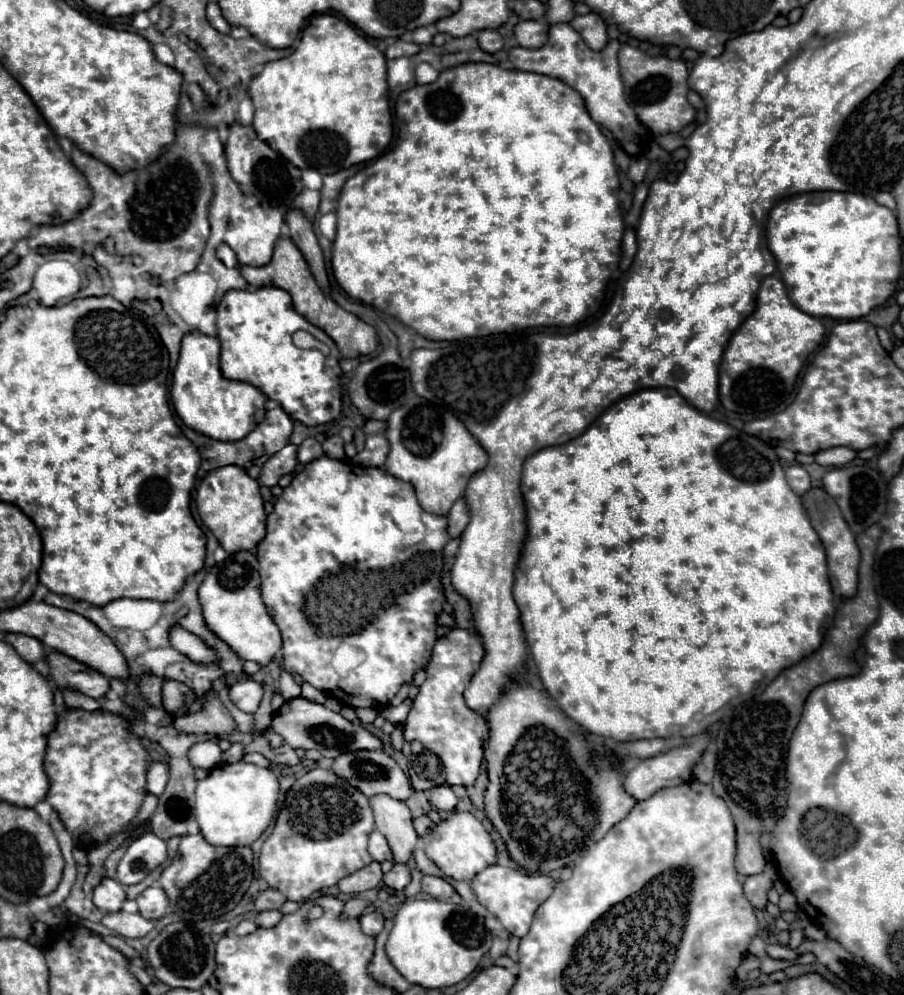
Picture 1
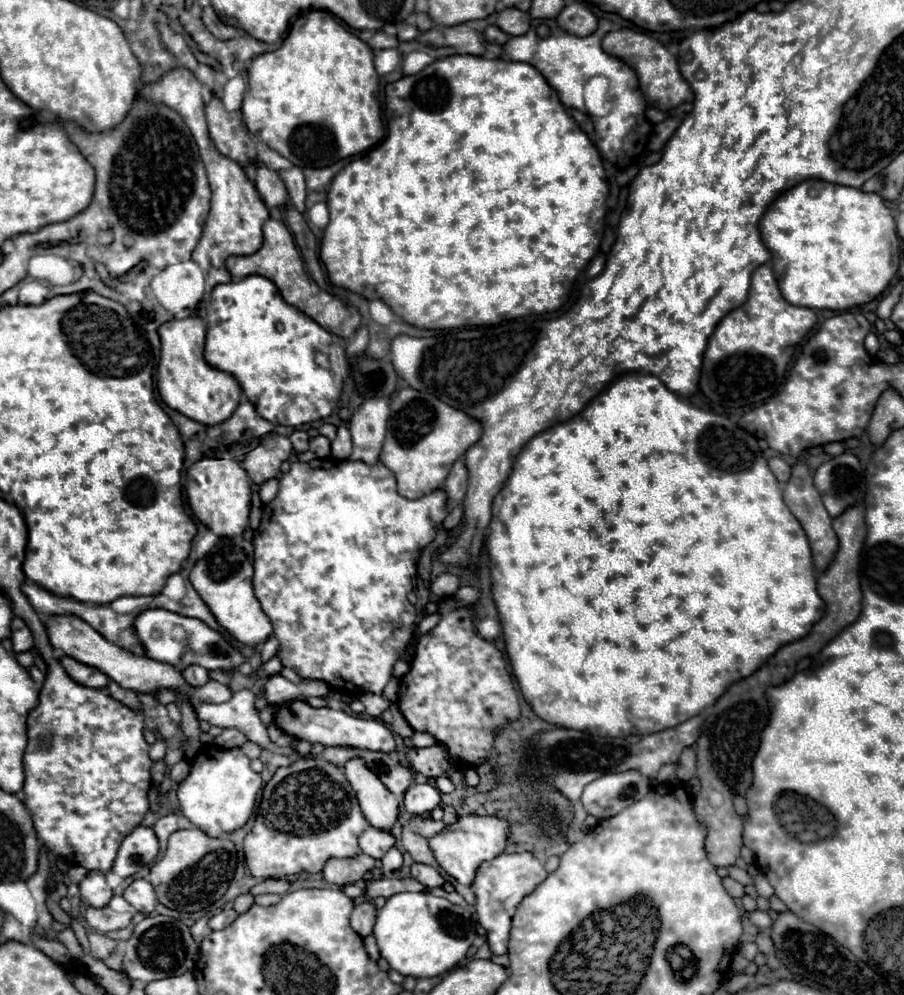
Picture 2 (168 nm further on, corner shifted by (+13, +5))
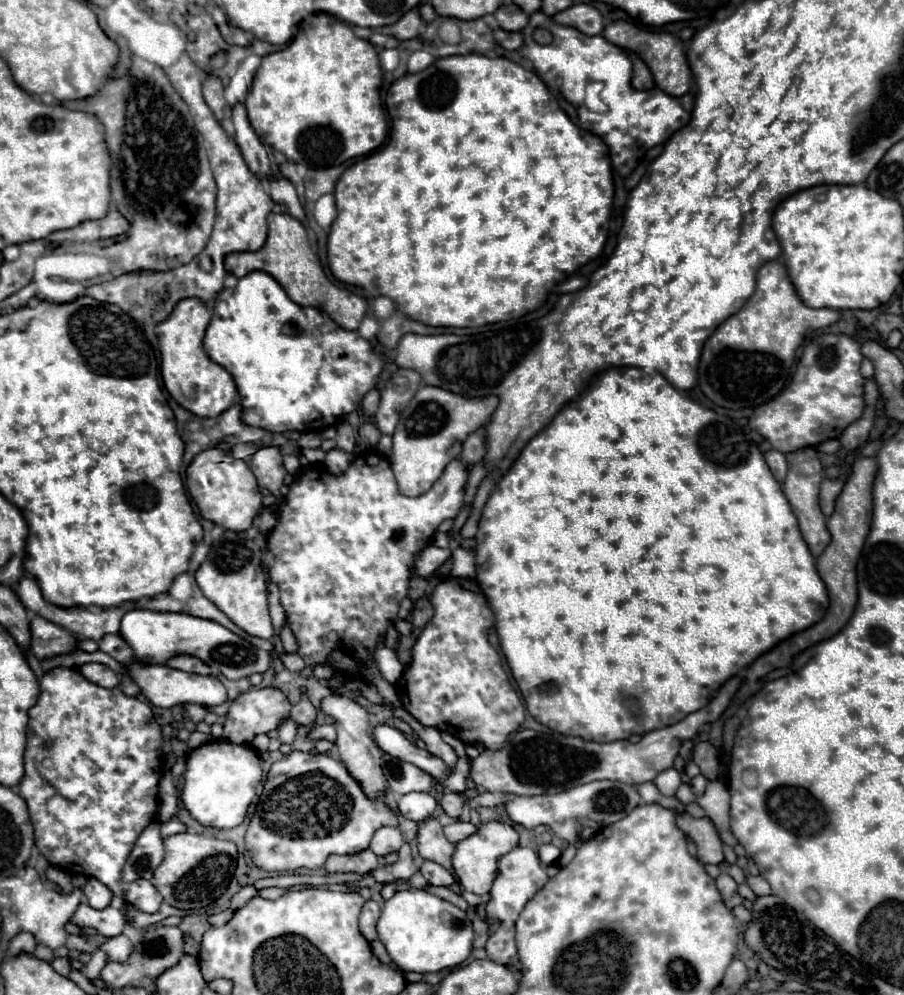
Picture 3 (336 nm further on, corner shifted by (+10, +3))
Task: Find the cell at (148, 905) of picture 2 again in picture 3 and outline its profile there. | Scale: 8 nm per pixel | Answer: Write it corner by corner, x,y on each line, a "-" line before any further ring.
134,880
126,890
126,900
142,912
156,912
162,904
160,892
150,880

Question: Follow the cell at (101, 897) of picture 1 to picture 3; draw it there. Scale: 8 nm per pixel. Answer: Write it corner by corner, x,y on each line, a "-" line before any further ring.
88,878
88,882
86,882
86,886
82,888
82,892
86,894
88,904
90,904
92,908
98,908
98,910
106,908
106,906
110,904
110,900
112,900
112,892
110,892
102,882
98,882
96,878

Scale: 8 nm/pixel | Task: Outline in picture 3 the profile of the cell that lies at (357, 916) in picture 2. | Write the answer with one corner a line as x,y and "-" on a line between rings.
368,900
364,906
362,906
362,912
360,912
360,932
362,936
372,942
376,940
376,920
380,918
380,906
378,902
374,900

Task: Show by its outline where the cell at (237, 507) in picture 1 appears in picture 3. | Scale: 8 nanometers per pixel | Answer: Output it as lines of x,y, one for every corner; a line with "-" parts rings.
218,448
204,450
194,456
192,464
186,470
186,488
196,502
200,516
212,520
214,524
224,526
226,530
244,532
252,526
254,516
260,510
262,494
258,490
256,476
244,460
236,460

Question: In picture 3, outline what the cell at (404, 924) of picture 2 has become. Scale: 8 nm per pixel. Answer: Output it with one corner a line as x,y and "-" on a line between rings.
400,890
386,900
378,918
378,938
394,964
404,972
438,972
462,964
472,952
472,924
468,914
426,890

